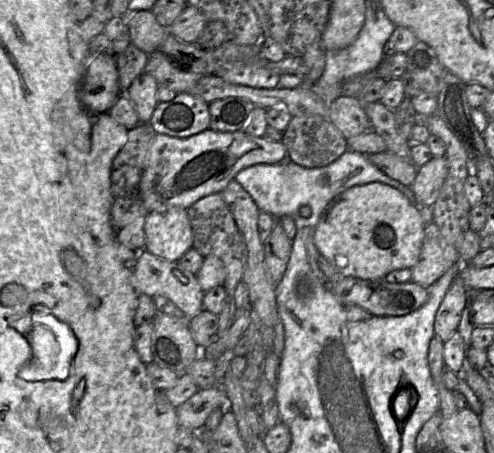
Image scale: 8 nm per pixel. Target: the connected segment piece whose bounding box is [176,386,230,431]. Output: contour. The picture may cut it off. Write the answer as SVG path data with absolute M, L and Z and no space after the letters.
M220 386L198 389L176 409L178 425L199 431L205 426L208 416L218 408L223 413L230 410L230 401Z

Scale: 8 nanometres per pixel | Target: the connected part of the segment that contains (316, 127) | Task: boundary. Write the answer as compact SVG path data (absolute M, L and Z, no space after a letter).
M320 115L294 116L283 132L282 142L287 149L289 161L305 168L324 167L338 159L346 150L346 138L329 118Z

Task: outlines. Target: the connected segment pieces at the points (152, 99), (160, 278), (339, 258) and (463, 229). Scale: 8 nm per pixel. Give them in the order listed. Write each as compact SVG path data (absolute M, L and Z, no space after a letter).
M144 72L137 76L123 95L127 96L142 123L149 123L158 104L156 92L159 85L154 77Z
M143 249L132 264L131 283L138 293L150 297L161 295L168 298L183 312L186 318L193 317L203 309L204 291L196 276L184 270L178 261L168 261Z
M380 182L355 185L335 196L325 207L316 226L315 246L343 277L383 279L394 270L412 269L418 262L425 224L420 212L399 190Z
M416 113L415 123L424 125L430 134L438 136L446 146L445 158L447 160L448 173L440 188L438 198L432 206L433 222L438 226L444 239L459 252L463 236L470 229L469 213L472 208L464 193L464 183L469 176L467 155L461 143L437 114L422 116Z

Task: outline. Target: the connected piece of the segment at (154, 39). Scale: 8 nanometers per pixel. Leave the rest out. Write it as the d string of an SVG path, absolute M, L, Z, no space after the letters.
M151 10L128 12L125 16L130 44L148 55L158 51L167 38L168 29L158 24Z

